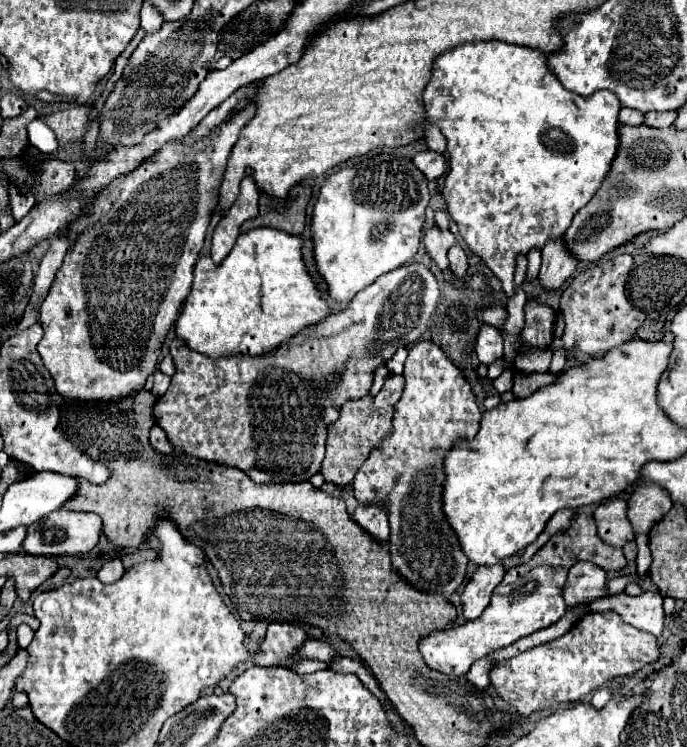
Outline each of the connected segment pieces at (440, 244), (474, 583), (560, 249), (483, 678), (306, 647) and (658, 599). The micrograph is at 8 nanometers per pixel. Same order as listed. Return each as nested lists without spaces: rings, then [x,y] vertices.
[[[430,228],[424,232],[424,244],[428,254],[432,256],[432,260],[444,270],[448,268],[448,250],[450,246],[456,242],[456,238],[452,236],[450,230],[440,230],[440,228]]]
[[[502,562],[474,570],[472,578],[468,580],[462,592],[462,614],[466,620],[474,620],[482,614],[482,610],[490,602],[494,588],[502,582],[502,578],[504,578]]]
[[[562,236],[558,240],[550,240],[546,248],[542,248],[542,268],[540,282],[548,288],[560,288],[574,272],[578,260],[570,256],[568,248],[562,244]]]
[[[482,658],[482,660],[478,660],[478,662],[474,662],[472,664],[472,668],[470,668],[470,672],[466,674],[466,678],[476,686],[476,688],[486,688],[490,682],[488,682],[488,670],[490,670],[490,664],[492,664],[494,660],[492,658]]]
[[[310,640],[310,642],[304,642],[299,648],[298,653],[293,657],[294,660],[300,660],[304,658],[309,658],[310,660],[322,660],[322,662],[328,662],[332,656],[342,656],[342,652],[334,650],[330,646],[330,642],[322,640]]]
[[[644,590],[640,596],[628,596],[624,592],[616,596],[606,596],[602,600],[594,600],[590,604],[592,612],[602,610],[614,610],[622,616],[622,620],[638,630],[650,632],[654,636],[660,636],[662,624],[664,624],[664,610],[662,610],[662,596],[658,592]]]

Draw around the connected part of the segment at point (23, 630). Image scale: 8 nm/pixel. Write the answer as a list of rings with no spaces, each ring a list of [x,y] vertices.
[[[21,624],[16,628],[16,635],[19,648],[26,649],[34,637],[34,631],[28,625]]]

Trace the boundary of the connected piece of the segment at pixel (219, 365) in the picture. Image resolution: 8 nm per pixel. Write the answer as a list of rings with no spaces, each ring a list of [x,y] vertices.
[[[404,264],[404,266],[388,272],[386,276],[380,276],[368,288],[358,292],[354,296],[354,300],[342,312],[326,316],[322,322],[310,324],[310,328],[304,328],[304,332],[300,332],[298,336],[292,336],[286,344],[282,344],[282,348],[278,348],[278,352],[274,352],[274,356],[258,356],[258,360],[250,360],[250,356],[226,356],[226,360],[210,360],[208,356],[202,356],[200,352],[194,352],[188,346],[184,346],[184,342],[180,338],[174,338],[170,342],[170,354],[172,354],[174,364],[176,364],[176,374],[172,376],[172,382],[170,382],[170,388],[166,390],[166,394],[160,396],[158,402],[154,404],[154,418],[156,418],[158,426],[162,430],[166,430],[170,442],[188,456],[196,456],[200,460],[208,460],[208,462],[214,462],[214,464],[224,464],[224,466],[238,468],[238,470],[246,472],[256,484],[304,482],[304,480],[308,480],[312,474],[316,474],[320,470],[320,462],[324,458],[324,446],[326,446],[326,426],[336,422],[340,406],[346,400],[352,400],[352,398],[356,400],[356,398],[362,398],[362,396],[366,396],[370,392],[374,368],[378,364],[388,362],[398,346],[408,346],[408,344],[414,344],[416,340],[428,336],[428,330],[430,330],[430,326],[434,322],[434,316],[438,312],[438,300],[440,300],[440,286],[438,286],[434,274],[422,264]]]

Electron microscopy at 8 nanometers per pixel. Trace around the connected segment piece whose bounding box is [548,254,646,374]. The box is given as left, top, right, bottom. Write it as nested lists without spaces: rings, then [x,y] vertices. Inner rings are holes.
[[[620,254],[612,260],[594,264],[572,278],[560,298],[560,314],[564,316],[562,348],[554,350],[548,372],[558,374],[566,366],[566,352],[578,350],[588,356],[604,356],[612,348],[618,348],[636,338],[636,330],[644,322],[644,312],[634,308],[626,296],[626,282],[632,270],[632,254]]]

